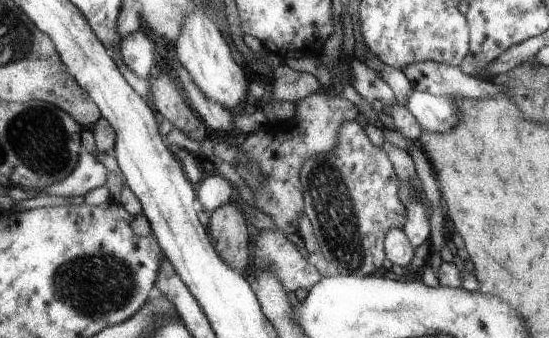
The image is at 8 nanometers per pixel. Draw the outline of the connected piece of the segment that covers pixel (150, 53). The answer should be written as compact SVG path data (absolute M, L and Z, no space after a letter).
M138 29L130 35L126 35L119 50L124 63L138 77L146 80L150 78L150 71L154 67L156 55L154 55L154 42L144 31Z

